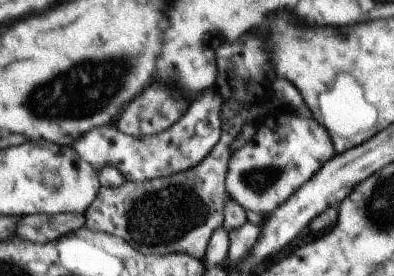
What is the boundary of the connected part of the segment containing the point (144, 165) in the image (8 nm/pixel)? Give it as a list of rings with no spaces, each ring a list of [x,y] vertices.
[[[207,89],[207,91],[200,93],[199,97],[193,101],[190,109],[184,114],[182,119],[166,132],[154,136],[135,137],[123,133],[116,125],[109,126],[107,129],[95,129],[95,133],[82,137],[81,140],[77,141],[79,145],[75,145],[75,149],[95,169],[101,171],[104,167],[115,166],[126,175],[129,182],[144,182],[160,178],[161,176],[172,176],[186,172],[199,165],[219,143],[222,136],[222,125],[224,124],[222,122],[222,111],[225,101],[219,93]]]

